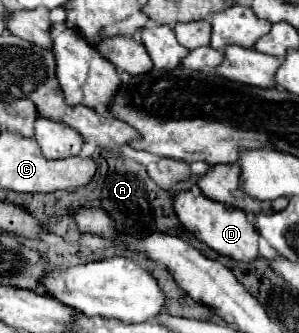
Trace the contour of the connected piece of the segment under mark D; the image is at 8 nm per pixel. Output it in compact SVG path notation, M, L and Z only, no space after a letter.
M182 191L174 197L174 211L180 217L182 225L202 243L206 243L210 249L214 249L220 255L232 257L236 261L244 261L250 263L254 261L260 253L258 253L258 229L252 227L252 223L248 221L246 213L242 209L230 207L226 203L218 203L212 201L208 197L196 197L190 191Z

